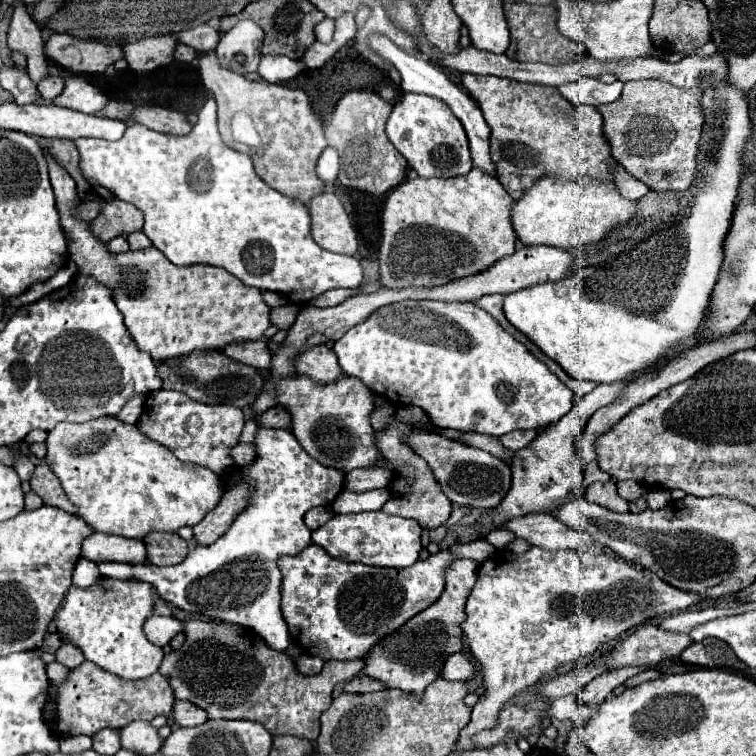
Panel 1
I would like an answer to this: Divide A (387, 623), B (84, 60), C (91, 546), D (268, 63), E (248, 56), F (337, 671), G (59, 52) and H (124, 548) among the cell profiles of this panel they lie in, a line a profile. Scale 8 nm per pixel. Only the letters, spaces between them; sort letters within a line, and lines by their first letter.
A
B G
C H
D
E
F

